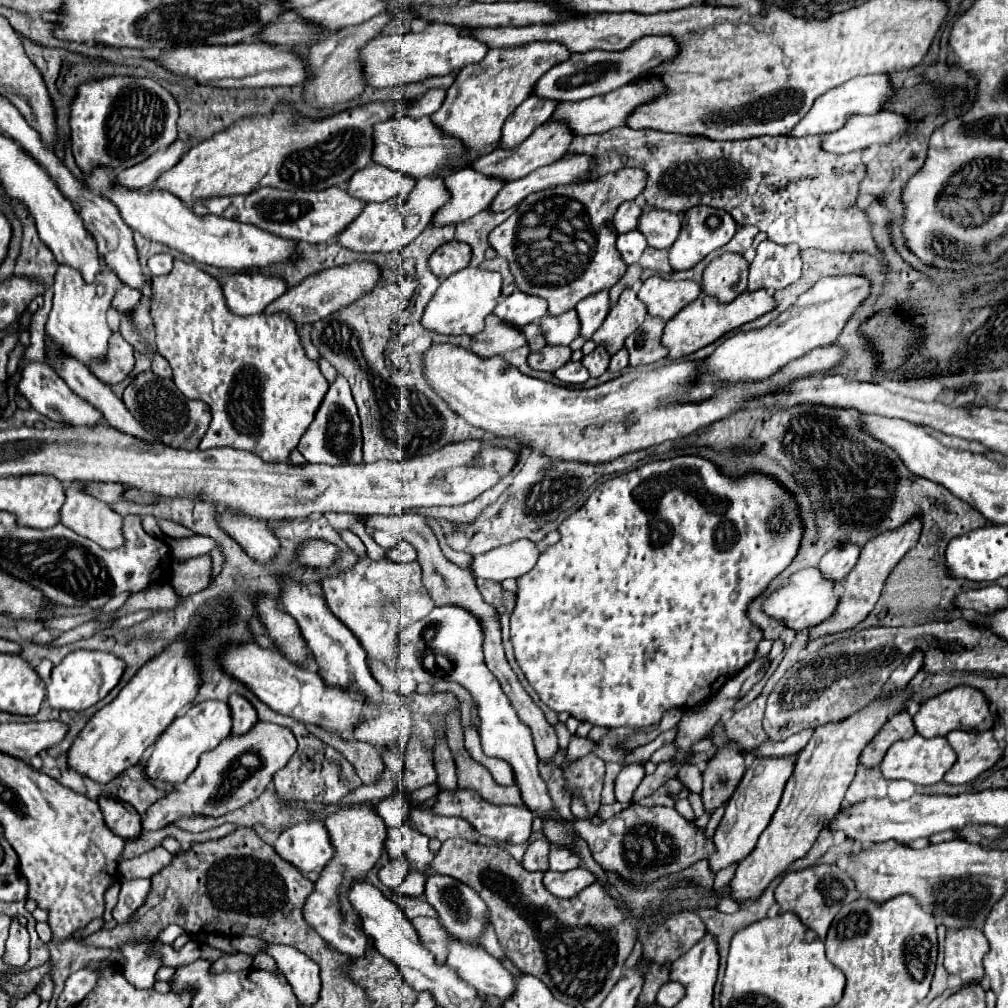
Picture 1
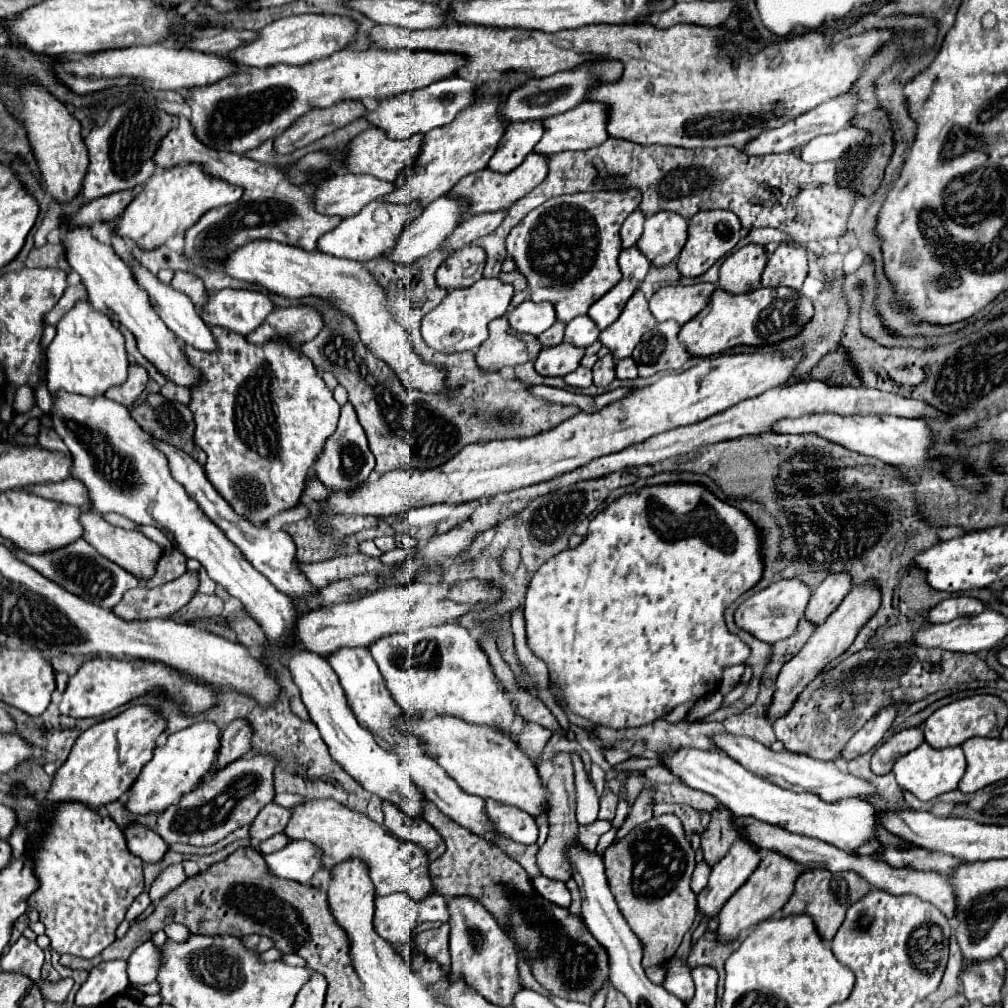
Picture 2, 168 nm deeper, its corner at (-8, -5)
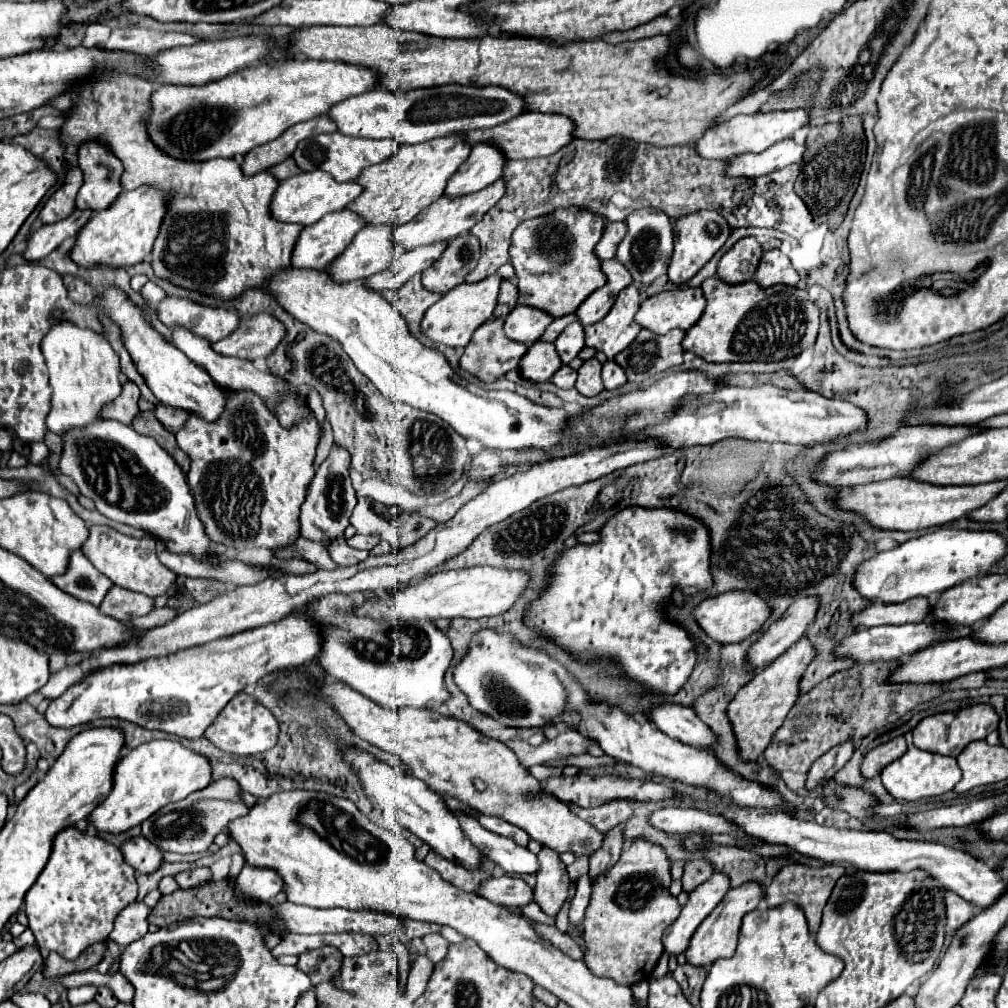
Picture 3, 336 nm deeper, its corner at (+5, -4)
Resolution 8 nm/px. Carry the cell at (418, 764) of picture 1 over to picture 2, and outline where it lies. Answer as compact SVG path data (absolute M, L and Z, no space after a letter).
M485 801L485 803L487 803L487 813L491 815L501 835L523 845L531 845L537 841L537 823L531 815L499 801Z

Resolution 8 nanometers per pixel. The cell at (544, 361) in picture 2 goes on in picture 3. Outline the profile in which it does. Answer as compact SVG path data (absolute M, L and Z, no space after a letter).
M534 342L528 346L526 356L520 360L520 374L530 382L546 382L562 366L562 360L548 342Z

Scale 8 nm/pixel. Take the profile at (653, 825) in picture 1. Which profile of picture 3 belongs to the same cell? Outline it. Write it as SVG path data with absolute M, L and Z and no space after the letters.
M636 838L622 852L620 860L610 868L610 872L602 872L598 880L592 880L592 896L584 916L584 940L586 940L586 966L596 972L596 976L612 978L616 984L632 986L640 980L646 980L662 956L662 934L664 930L678 918L682 906L676 896L670 894L672 874L670 860L666 850L660 844L654 844L646 838Z

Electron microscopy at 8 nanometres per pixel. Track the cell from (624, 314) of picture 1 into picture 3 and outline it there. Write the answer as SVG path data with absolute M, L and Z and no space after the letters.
M630 284L618 294L606 318L602 318L596 324L584 326L586 346L604 352L612 360L642 330L642 326L636 324L634 320L638 308L640 308L640 292L634 284Z

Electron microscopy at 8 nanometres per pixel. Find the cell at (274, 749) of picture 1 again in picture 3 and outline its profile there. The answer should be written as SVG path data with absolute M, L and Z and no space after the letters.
M214 780L204 790L198 790L180 802L166 804L160 812L144 820L142 836L168 852L178 852L178 854L204 852L212 844L216 834L226 830L232 820L246 816L250 812L240 794L242 790L238 790L238 784L234 784L234 780Z

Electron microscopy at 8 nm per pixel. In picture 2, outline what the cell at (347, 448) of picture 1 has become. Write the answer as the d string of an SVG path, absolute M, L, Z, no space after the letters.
M351 403L341 407L337 431L331 435L331 439L327 439L327 445L323 449L323 457L319 457L319 461L313 467L317 471L317 477L321 479L321 483L331 493L349 493L349 491L357 489L369 477L369 473L375 467L375 457L369 451L367 437L365 437L363 427L359 425L357 415L353 411L355 409L351 409Z

